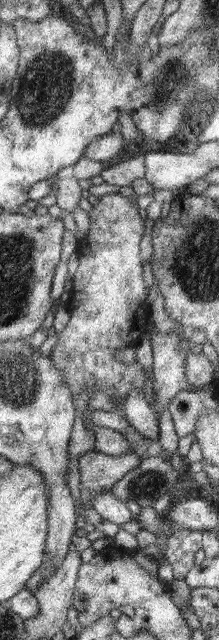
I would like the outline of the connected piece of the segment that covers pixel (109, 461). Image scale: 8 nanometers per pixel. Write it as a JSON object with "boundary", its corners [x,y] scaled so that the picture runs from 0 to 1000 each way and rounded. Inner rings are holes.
{"boundary":[[[598,691],[584,702],[553,713],[489,713],[447,705],[406,706],[370,716],[361,733],[370,738],[370,775],[361,794],[420,795],[425,775],[452,775],[470,769],[516,769],[516,756],[534,756],[562,744],[644,727],[644,713],[630,713]]]}

